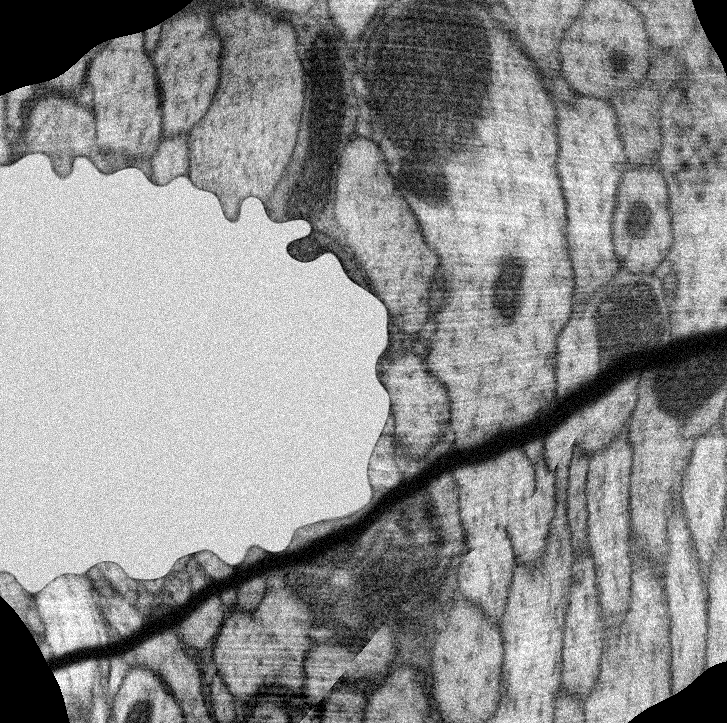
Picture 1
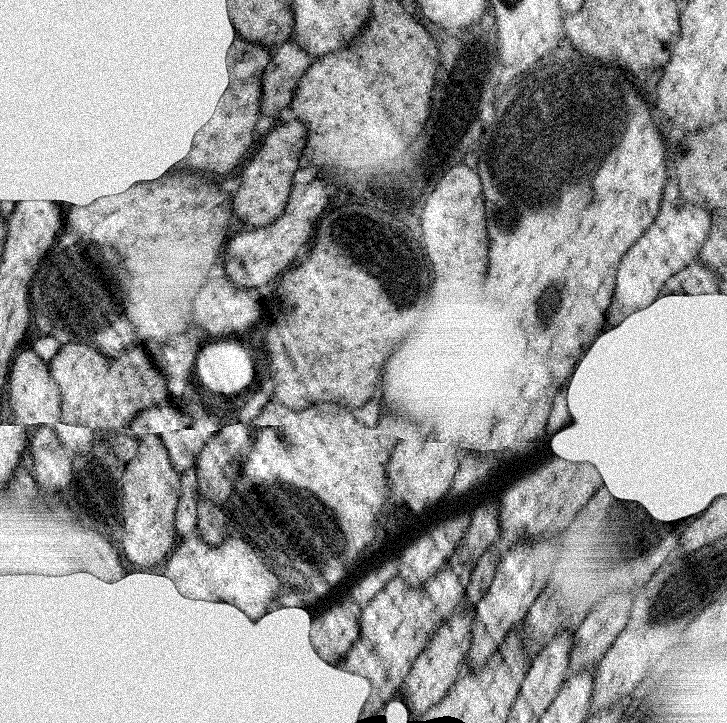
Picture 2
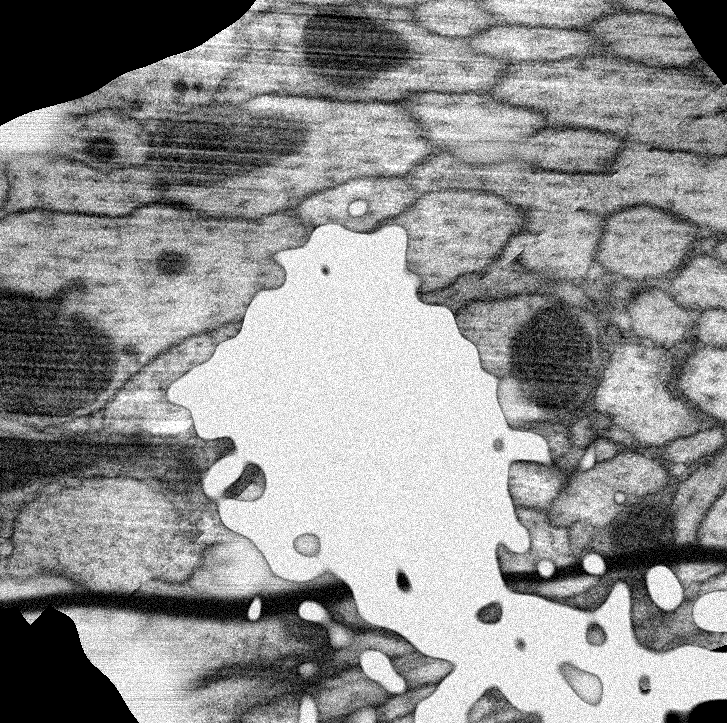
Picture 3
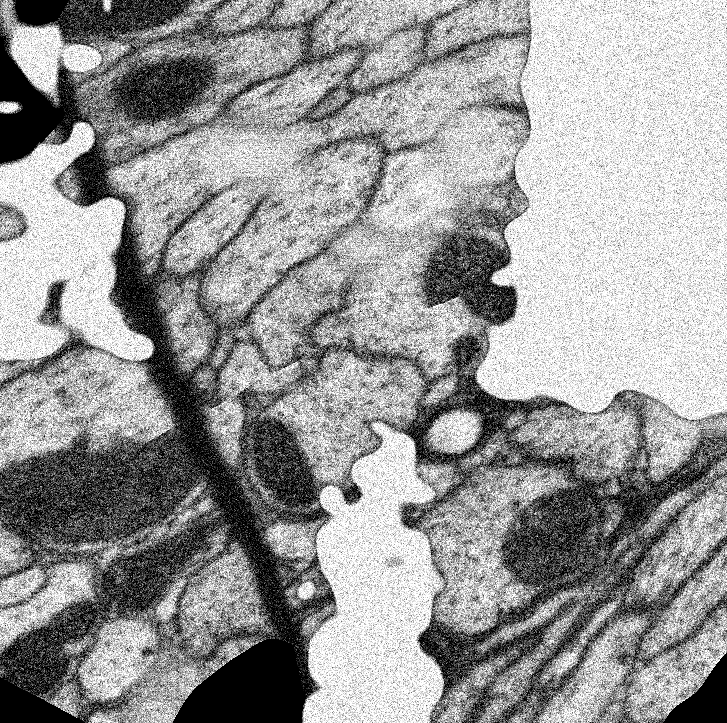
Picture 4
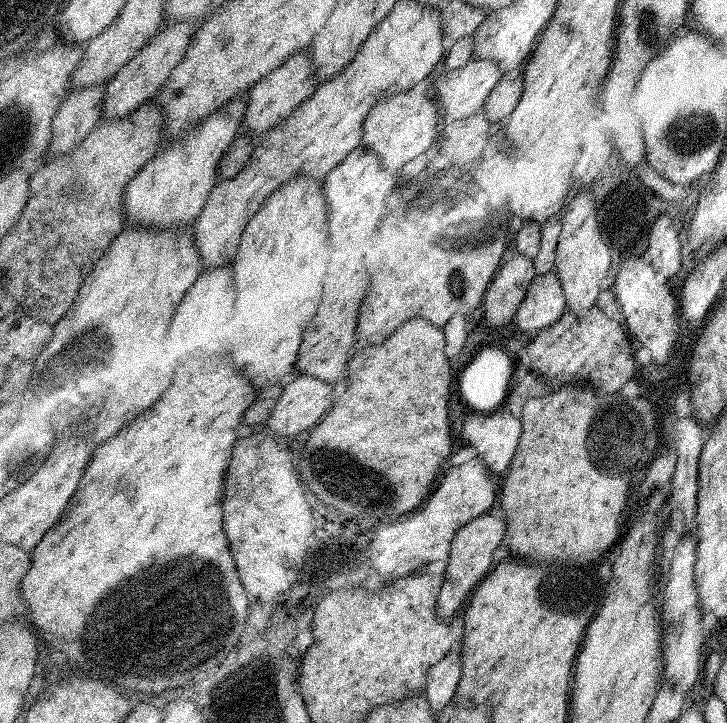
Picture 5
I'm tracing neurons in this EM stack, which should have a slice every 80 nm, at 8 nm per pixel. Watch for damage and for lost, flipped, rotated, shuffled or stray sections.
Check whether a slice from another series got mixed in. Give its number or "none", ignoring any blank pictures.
none

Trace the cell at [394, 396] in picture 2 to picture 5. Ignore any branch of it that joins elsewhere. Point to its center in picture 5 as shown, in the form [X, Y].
[305, 400]

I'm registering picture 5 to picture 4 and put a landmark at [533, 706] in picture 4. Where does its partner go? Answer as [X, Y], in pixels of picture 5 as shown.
[683, 572]

